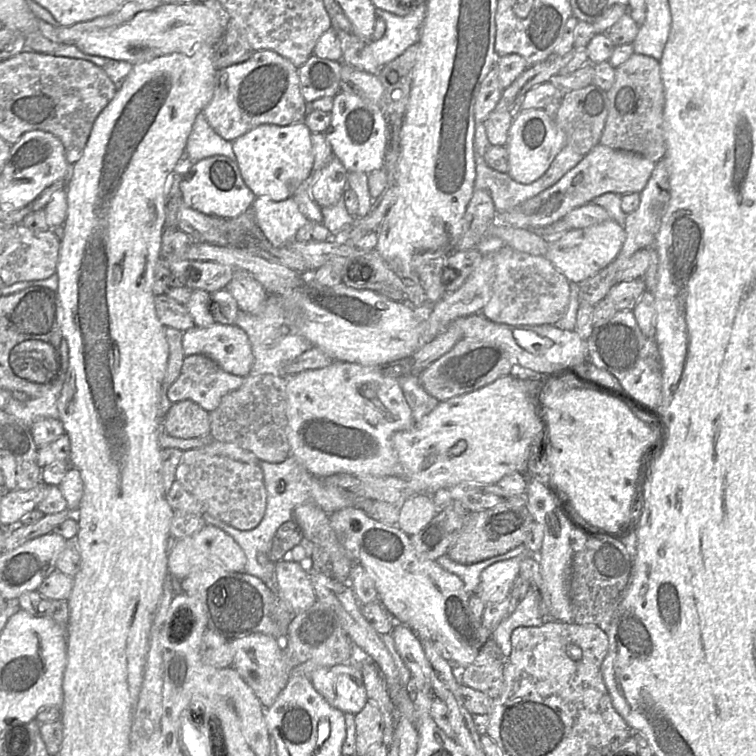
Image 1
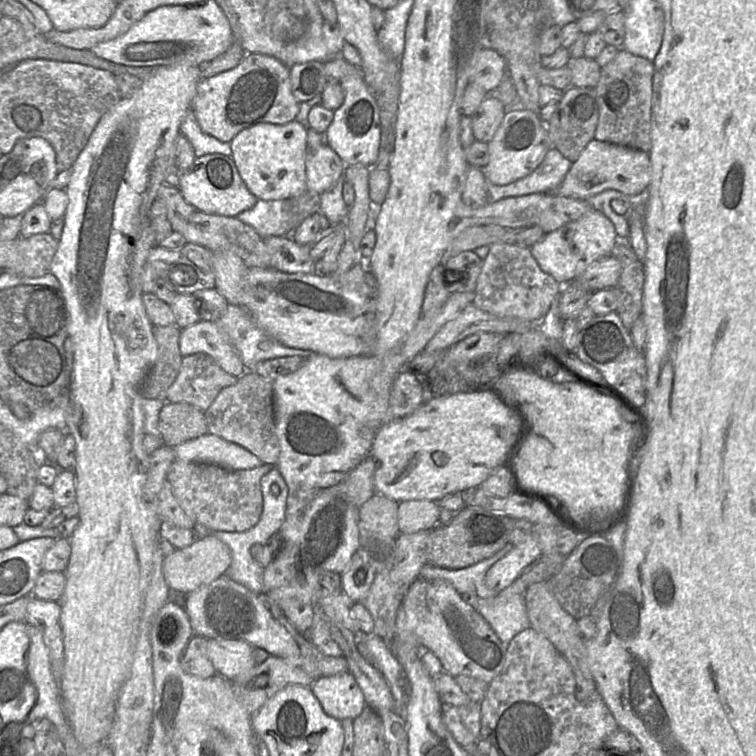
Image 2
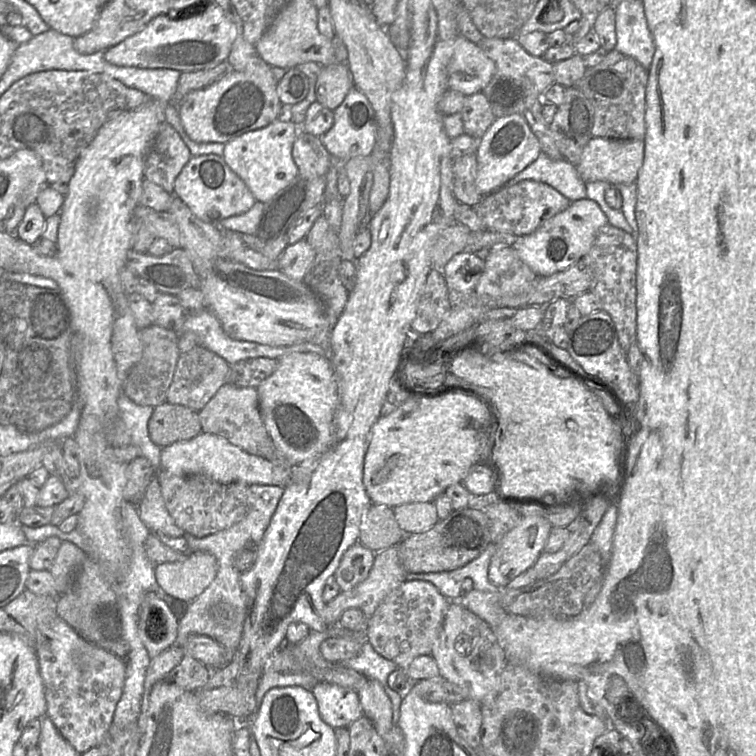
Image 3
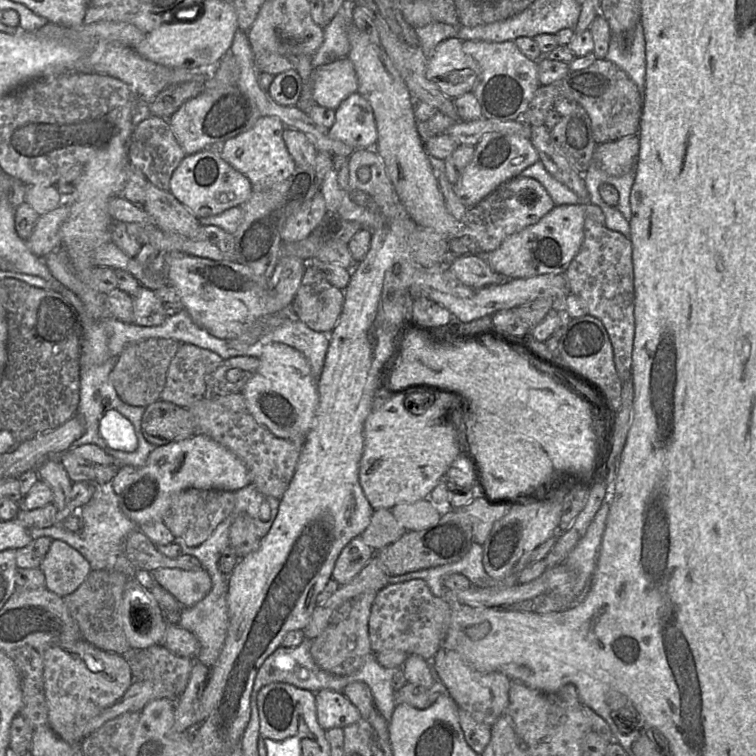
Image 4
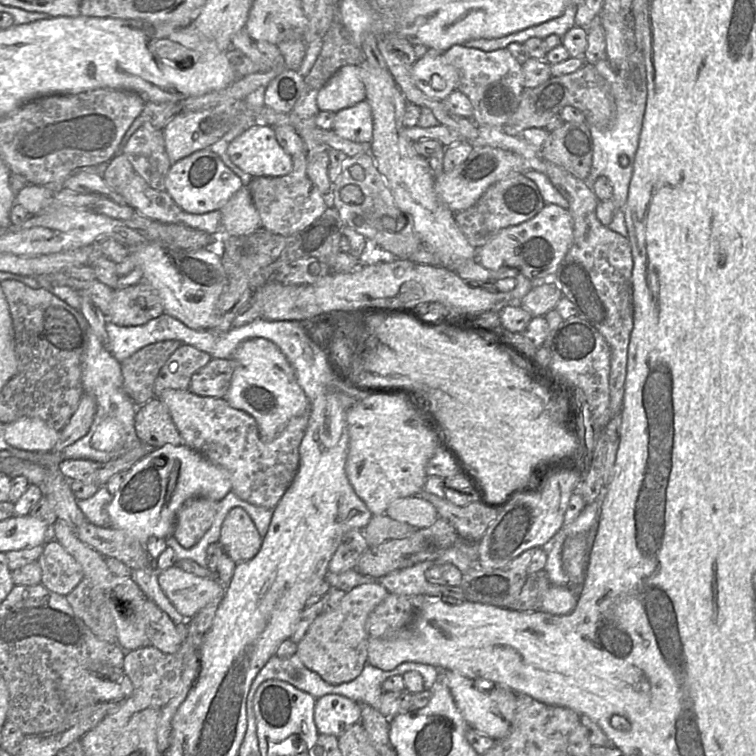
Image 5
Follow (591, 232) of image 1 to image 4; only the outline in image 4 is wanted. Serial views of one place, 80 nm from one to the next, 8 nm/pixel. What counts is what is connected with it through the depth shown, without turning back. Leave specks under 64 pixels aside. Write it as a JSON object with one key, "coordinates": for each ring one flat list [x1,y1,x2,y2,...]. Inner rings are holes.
{"coordinates":[[591,202,556,205,537,223,506,238,497,249,489,252,486,262,492,271,509,279,564,273,581,247,584,239,584,221,587,216,605,225,605,214,599,206]]}

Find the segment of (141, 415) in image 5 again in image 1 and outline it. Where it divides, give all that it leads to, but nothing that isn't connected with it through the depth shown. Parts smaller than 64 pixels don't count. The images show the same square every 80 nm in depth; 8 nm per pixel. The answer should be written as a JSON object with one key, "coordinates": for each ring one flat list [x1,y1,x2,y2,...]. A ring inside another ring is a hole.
{"coordinates":[[191,400,172,403,164,415,162,430,183,439,205,436,210,433,210,412]]}

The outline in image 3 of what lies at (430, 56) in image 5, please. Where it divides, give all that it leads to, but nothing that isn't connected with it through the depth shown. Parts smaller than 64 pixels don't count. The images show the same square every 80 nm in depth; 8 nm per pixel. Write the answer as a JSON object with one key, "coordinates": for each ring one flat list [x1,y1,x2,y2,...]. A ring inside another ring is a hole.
{"coordinates":[[458,36,448,63,448,88,465,96,482,92,496,71,496,65,474,42]]}

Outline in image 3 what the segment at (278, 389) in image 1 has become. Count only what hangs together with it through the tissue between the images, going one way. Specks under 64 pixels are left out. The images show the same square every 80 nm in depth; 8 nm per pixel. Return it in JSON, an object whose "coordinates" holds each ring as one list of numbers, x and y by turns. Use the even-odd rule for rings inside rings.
{"coordinates":[[224,385,198,413,204,432,223,436,246,452,269,460,274,466,274,475,277,475,278,485,276,486,286,486,291,478,292,466,279,454,263,423,255,387]]}

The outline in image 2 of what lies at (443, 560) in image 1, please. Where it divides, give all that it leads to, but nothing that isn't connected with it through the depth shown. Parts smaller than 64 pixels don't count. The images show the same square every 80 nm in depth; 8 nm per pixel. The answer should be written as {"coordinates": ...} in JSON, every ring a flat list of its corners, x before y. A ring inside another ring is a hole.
{"coordinates":[[508,542,493,556,460,569,447,569,428,563,420,570,418,578,427,581,444,580,460,594,473,591,480,598,492,597,497,593,486,586,485,575,488,569,513,547,514,545]]}

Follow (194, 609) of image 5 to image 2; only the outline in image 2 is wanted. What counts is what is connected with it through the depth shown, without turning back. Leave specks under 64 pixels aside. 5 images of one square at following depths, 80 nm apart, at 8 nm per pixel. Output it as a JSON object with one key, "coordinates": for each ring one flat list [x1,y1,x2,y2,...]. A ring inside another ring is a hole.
{"coordinates":[[213,535,196,539,188,547,178,549,164,557,162,573,169,589,184,594,207,585,223,575,231,564,231,551,229,547]]}

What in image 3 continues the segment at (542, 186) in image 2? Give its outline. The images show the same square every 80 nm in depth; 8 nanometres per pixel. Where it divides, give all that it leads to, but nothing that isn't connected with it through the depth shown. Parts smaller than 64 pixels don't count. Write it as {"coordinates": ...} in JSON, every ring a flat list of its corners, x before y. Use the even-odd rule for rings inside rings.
{"coordinates":[[541,153,533,163,507,181,503,187,523,180,545,183,571,202,587,199,584,182,579,177,575,166,564,158,554,160]]}

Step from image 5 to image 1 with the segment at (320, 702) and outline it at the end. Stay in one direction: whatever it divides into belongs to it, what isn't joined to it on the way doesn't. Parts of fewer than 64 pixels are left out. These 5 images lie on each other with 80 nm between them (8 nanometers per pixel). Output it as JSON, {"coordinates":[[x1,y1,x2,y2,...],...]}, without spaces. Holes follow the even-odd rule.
{"coordinates":[[351,662,317,669,310,678,315,690,344,714,358,714,369,700,362,671]]}

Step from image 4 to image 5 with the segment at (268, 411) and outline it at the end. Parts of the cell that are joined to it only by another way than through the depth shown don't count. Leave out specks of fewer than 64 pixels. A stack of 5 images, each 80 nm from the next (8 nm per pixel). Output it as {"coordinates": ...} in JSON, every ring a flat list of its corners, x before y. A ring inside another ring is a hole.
{"coordinates":[[262,338,246,340,237,348,232,358,238,362,238,367,233,374,229,390,224,399,230,406,245,411,254,417,265,440,272,440,277,437,292,418,310,409,312,403,299,385,293,367,273,342]]}

